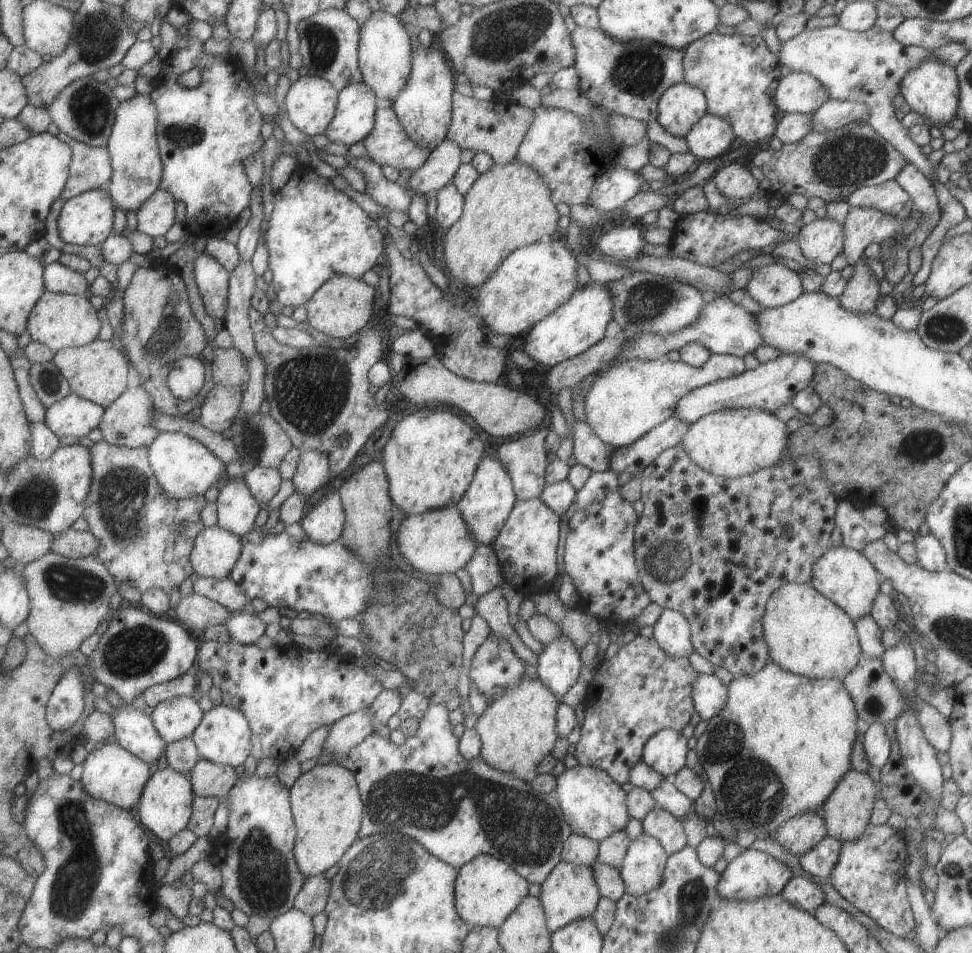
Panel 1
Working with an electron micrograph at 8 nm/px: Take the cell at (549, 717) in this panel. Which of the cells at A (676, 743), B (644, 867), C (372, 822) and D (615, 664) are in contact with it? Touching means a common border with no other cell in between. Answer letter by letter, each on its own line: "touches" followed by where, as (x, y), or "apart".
A: apart
B: apart
C: touches (496, 769)
D: apart

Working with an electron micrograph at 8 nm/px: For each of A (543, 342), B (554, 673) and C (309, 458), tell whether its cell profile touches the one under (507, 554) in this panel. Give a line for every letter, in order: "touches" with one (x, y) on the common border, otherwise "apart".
A: apart
B: apart
C: apart

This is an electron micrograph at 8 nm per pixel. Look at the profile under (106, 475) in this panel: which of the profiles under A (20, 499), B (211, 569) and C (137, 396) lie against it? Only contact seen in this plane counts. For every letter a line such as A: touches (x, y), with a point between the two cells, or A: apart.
A: touches (93, 481)
B: touches (194, 547)
C: touches (124, 446)

